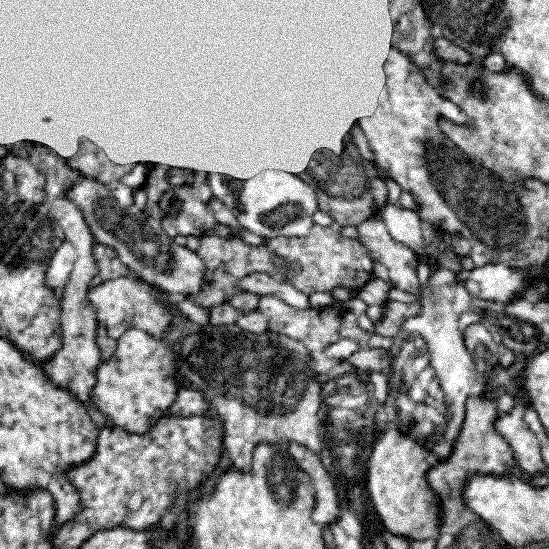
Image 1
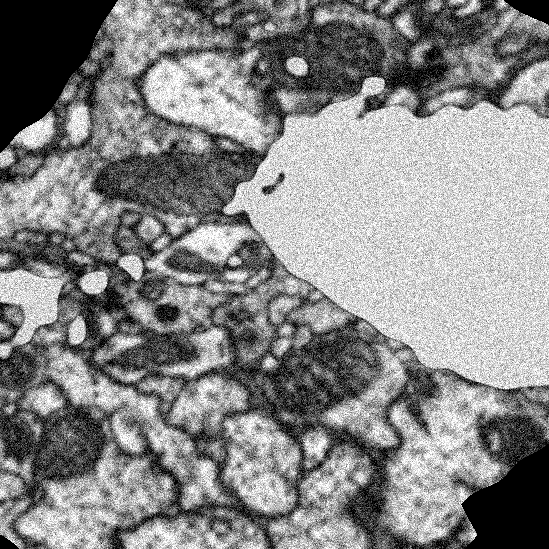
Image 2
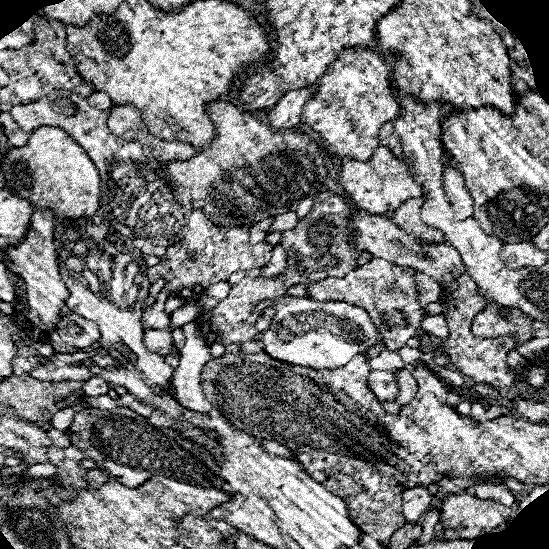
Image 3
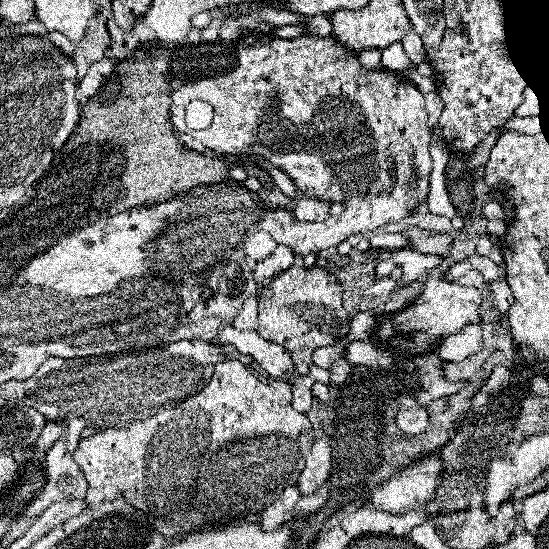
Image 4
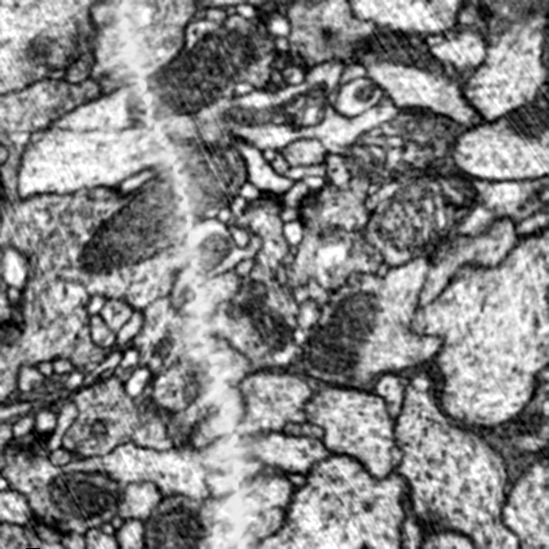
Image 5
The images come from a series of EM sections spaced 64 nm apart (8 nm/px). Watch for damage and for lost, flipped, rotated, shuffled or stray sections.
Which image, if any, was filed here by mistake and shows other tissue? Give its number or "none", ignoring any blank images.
4

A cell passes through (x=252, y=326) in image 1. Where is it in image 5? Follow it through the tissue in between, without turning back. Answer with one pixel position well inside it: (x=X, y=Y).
(x=318, y=295)

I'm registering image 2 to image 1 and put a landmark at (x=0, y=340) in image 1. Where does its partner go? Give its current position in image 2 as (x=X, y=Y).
(x=141, y=528)

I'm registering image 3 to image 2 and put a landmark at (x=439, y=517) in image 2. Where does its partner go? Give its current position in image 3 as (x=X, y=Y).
(x=185, y=18)

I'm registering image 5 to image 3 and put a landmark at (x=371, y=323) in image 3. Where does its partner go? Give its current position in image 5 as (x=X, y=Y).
(x=178, y=318)

